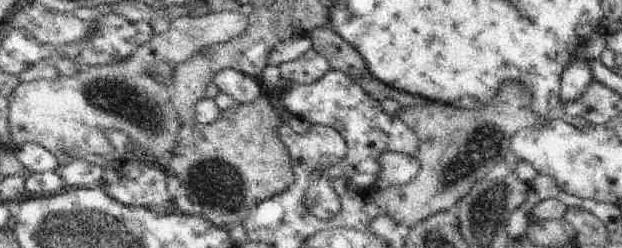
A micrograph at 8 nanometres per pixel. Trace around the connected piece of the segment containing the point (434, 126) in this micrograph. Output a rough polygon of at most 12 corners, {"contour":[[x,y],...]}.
{"contour":[[509,80],[481,109],[400,107],[421,167],[373,191],[409,231],[457,202],[532,127],[532,89]]}

